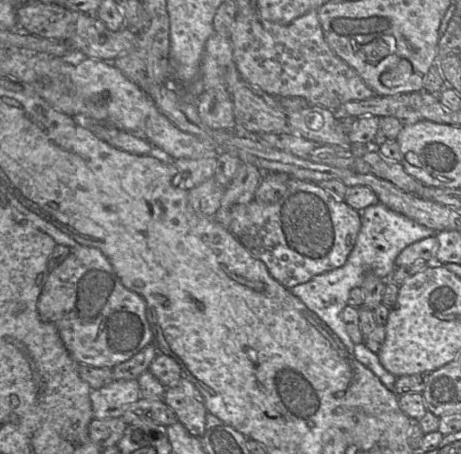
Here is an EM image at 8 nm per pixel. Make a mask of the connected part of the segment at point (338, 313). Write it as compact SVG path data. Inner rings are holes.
M381 202L370 205L358 213L361 228L355 245L346 262L339 268L314 276L311 280L290 288L290 292L299 298L340 338L350 353L354 353L355 344L346 331L342 320L342 311L347 306L350 291L360 287L367 273L374 273L383 280L388 280L396 269L395 260L400 252L417 241L435 236L436 231L418 224L405 215L397 213Z

